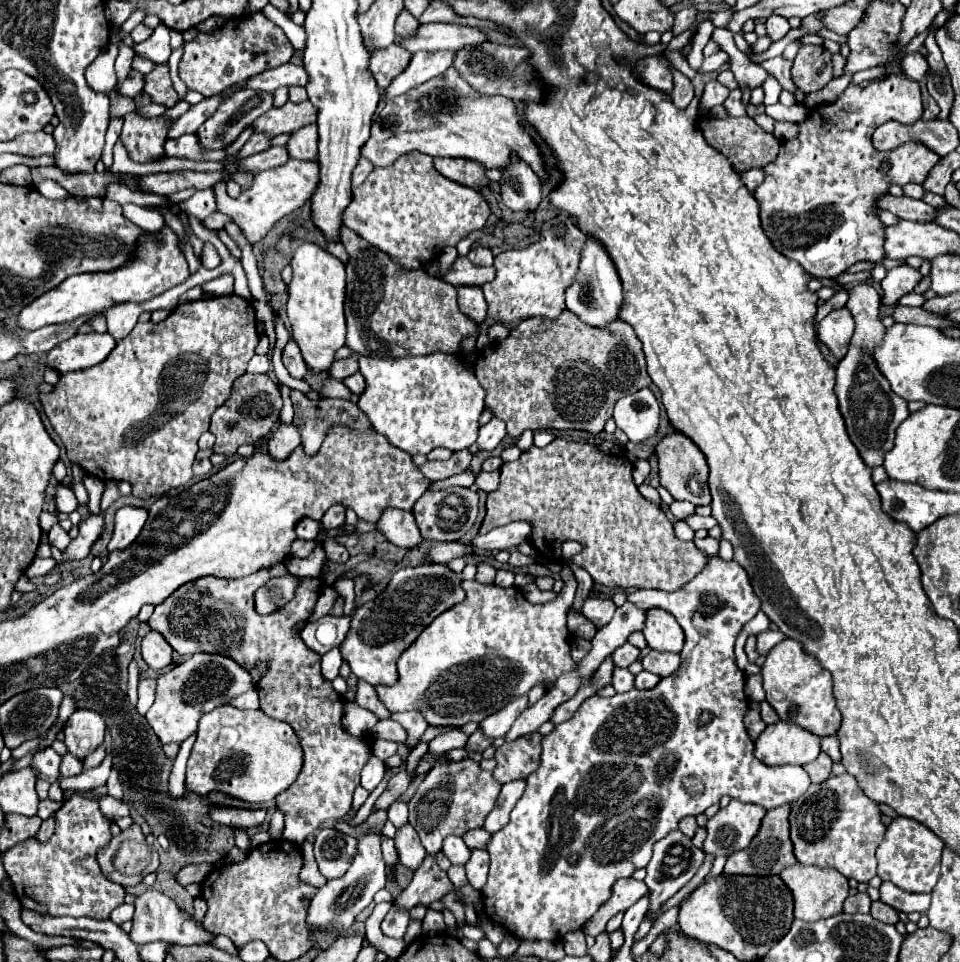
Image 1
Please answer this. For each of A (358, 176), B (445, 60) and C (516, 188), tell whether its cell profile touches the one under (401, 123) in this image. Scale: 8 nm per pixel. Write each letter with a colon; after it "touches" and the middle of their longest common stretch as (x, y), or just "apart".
A: touches (368, 160)
B: touches (419, 84)
C: touches (523, 161)

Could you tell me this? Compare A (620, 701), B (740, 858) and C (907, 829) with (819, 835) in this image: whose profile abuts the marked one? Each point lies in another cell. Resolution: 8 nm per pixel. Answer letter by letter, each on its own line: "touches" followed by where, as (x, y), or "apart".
A: touches (801, 795)
B: touches (789, 835)
C: touches (877, 848)

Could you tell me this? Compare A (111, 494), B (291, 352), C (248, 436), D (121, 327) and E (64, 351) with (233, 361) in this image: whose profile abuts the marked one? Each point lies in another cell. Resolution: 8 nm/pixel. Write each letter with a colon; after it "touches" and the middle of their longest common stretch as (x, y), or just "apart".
A: touches (112, 479)
B: apart
C: touches (226, 401)
D: touches (129, 332)
E: touches (92, 365)

